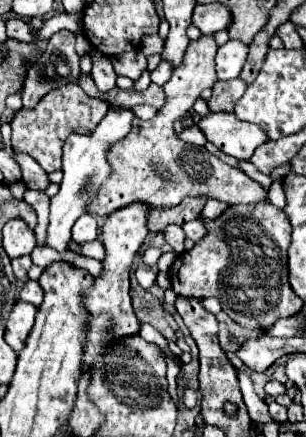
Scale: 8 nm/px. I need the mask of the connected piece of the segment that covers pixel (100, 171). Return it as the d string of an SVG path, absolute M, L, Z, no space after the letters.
M119 109L119 111L109 111L105 119L93 129L89 135L77 135L71 133L65 141L63 147L63 181L59 193L51 199L51 211L49 211L49 229L47 229L47 247L53 247L57 251L65 251L67 243L71 239L71 227L79 219L79 215L85 213L85 205L89 199L93 199L93 193L101 187L101 183L107 181L111 169L107 163L107 149L115 141L123 139L133 121L133 113L129 109Z

